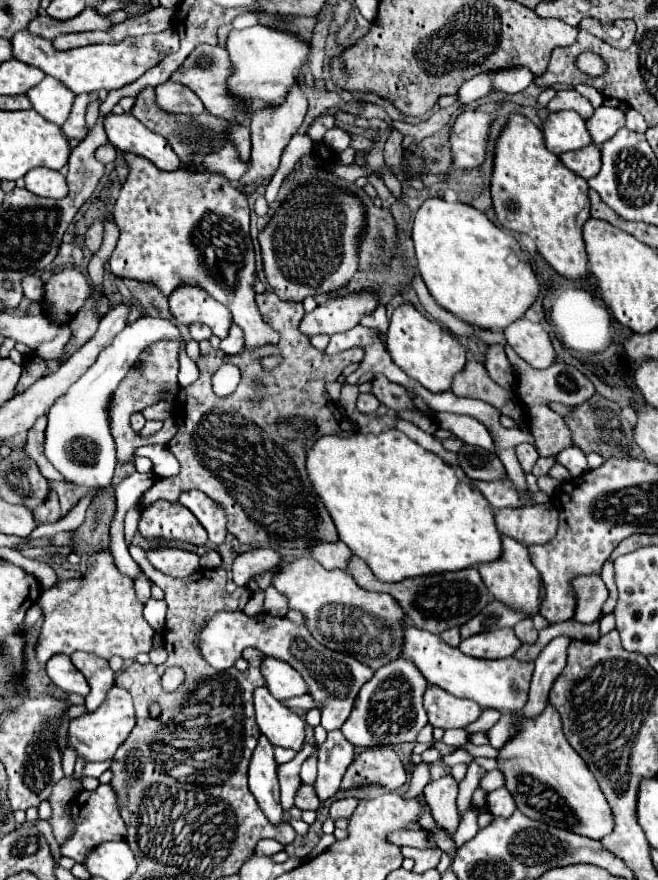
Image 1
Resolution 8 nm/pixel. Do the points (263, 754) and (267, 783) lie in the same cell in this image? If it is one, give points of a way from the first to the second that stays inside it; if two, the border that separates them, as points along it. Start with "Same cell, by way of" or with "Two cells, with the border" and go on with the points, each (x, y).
Same cell, by way of (269, 781)

